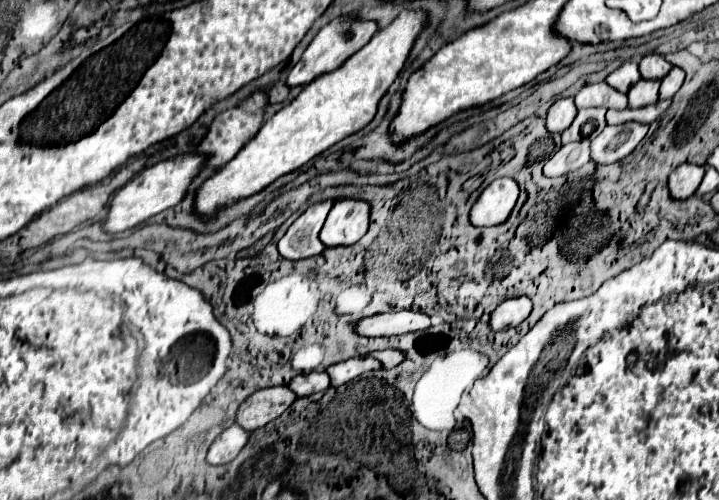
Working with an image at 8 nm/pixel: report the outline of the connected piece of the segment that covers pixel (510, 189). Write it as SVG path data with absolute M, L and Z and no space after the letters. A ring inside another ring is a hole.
M510 177L494 179L476 199L470 209L470 223L474 227L492 227L508 219L518 199L518 183Z

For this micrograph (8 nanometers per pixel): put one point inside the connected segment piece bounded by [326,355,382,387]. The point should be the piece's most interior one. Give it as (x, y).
(341, 373)

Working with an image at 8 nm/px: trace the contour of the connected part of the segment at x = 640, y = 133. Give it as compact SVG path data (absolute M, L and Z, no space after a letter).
M628 121L614 127L606 125L606 129L590 143L592 159L602 165L624 159L644 139L646 131L648 131L648 125L642 125L636 121Z

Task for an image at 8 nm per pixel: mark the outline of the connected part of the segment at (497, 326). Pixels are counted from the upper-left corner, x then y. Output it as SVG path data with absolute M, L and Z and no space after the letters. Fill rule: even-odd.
M514 297L506 299L490 319L490 327L494 331L502 331L508 327L518 327L532 311L532 301L528 297Z

